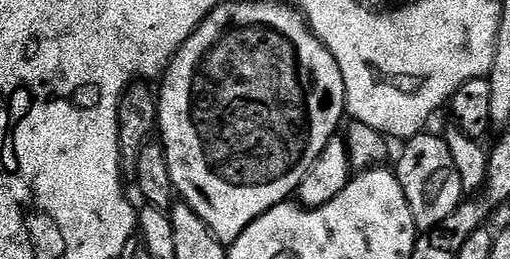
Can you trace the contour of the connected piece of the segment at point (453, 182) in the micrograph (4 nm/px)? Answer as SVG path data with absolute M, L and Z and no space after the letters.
M423 132L409 139L403 145L406 147L396 165L400 188L404 190L408 208L412 210L412 220L422 232L448 220L448 216L452 216L454 209L464 201L460 172L456 172L456 160L452 160L452 152L448 152L446 139L430 133Z

